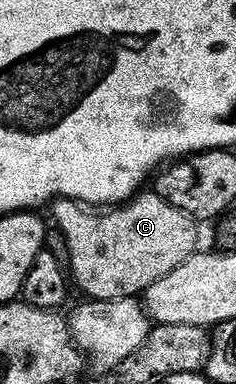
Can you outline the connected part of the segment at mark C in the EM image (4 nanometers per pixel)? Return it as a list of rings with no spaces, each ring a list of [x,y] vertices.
[[[143,190],[131,197],[130,200],[118,206],[88,206],[77,200],[65,200],[56,198],[50,201],[49,209],[55,215],[55,220],[59,223],[59,232],[63,235],[63,240],[67,243],[67,256],[65,255],[66,263],[69,265],[69,276],[75,284],[84,293],[84,297],[93,300],[116,300],[117,298],[125,298],[126,296],[138,297],[146,292],[149,286],[153,286],[153,282],[157,282],[157,278],[165,278],[165,274],[169,274],[169,270],[174,270],[176,266],[181,266],[181,262],[185,262],[185,258],[189,258],[197,250],[195,244],[199,240],[200,225],[189,214],[185,214],[185,210],[177,210],[177,206],[173,206],[169,202],[165,202],[165,198],[161,198],[154,190]]]

